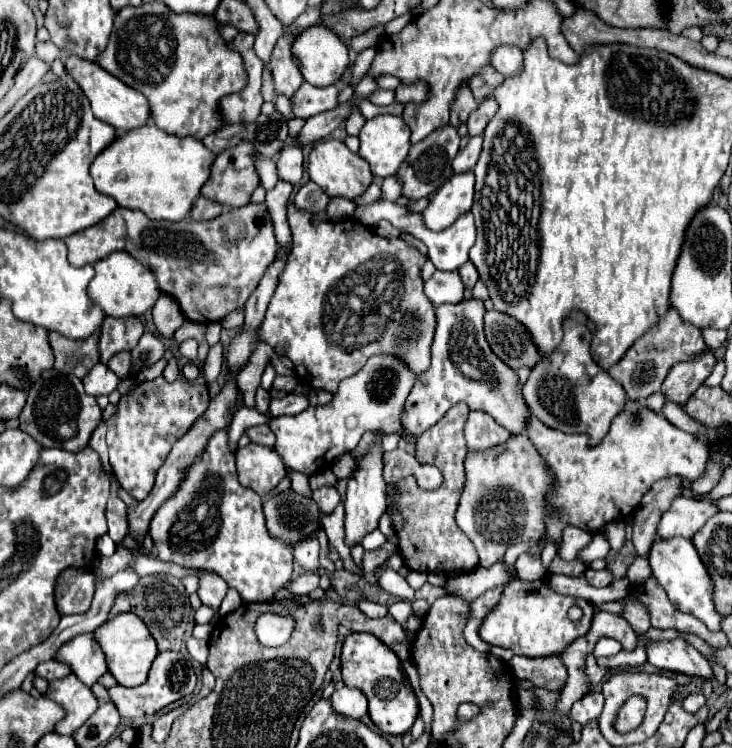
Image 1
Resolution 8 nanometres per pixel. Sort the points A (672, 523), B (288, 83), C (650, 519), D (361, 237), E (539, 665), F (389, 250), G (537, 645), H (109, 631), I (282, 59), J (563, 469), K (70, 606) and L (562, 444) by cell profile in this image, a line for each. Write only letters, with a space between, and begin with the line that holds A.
A
B I
C
D F
E
G
H
J L
K

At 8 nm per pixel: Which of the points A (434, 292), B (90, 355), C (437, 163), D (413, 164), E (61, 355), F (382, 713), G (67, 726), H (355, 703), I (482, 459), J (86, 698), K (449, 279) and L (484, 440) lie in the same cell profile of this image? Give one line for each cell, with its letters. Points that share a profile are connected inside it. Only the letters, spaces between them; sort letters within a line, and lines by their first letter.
A K
B E
C D
F
G J
H
I
L

